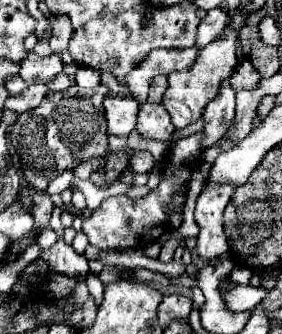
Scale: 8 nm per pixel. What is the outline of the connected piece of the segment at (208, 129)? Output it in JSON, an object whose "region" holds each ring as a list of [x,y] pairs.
{"region":[[[226,80],[220,88],[218,98],[212,100],[204,110],[202,132],[206,134],[206,138],[202,138],[202,150],[214,146],[226,134],[226,130],[230,130],[230,122],[234,120],[234,102],[236,102],[236,92],[232,90],[230,80]]]}

